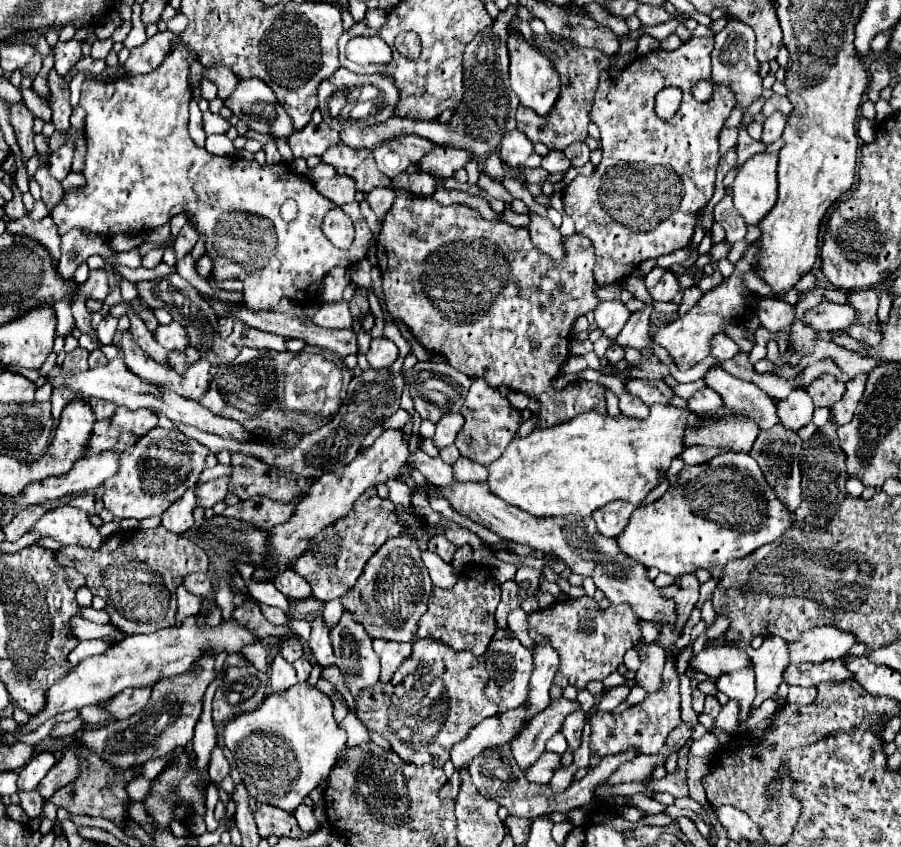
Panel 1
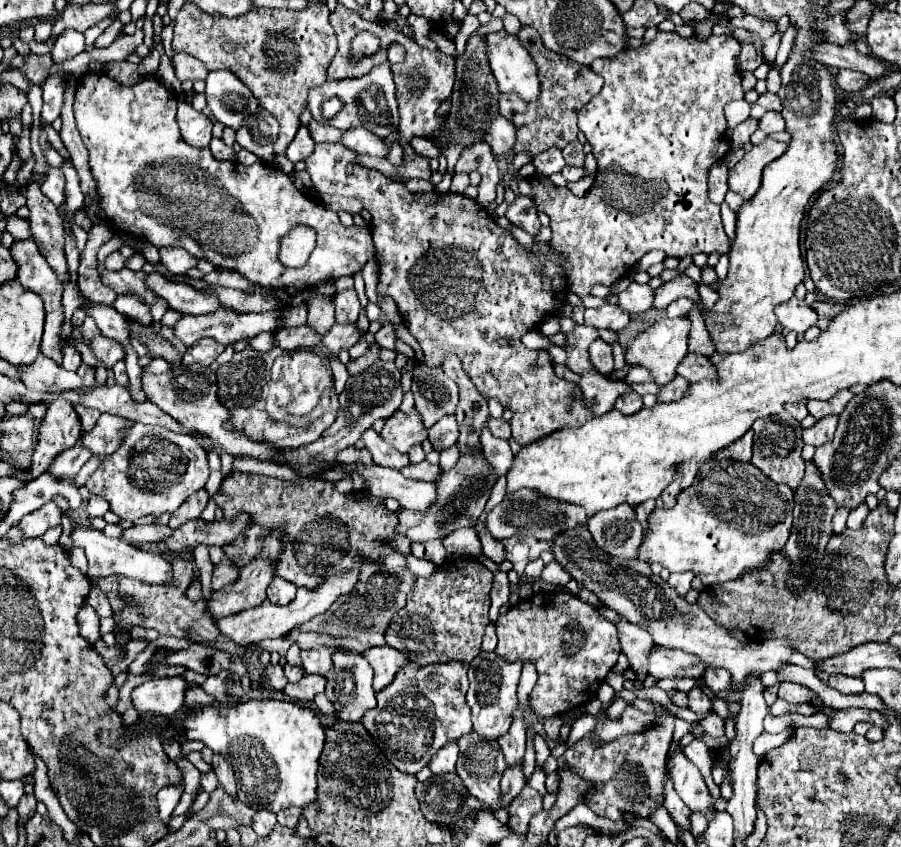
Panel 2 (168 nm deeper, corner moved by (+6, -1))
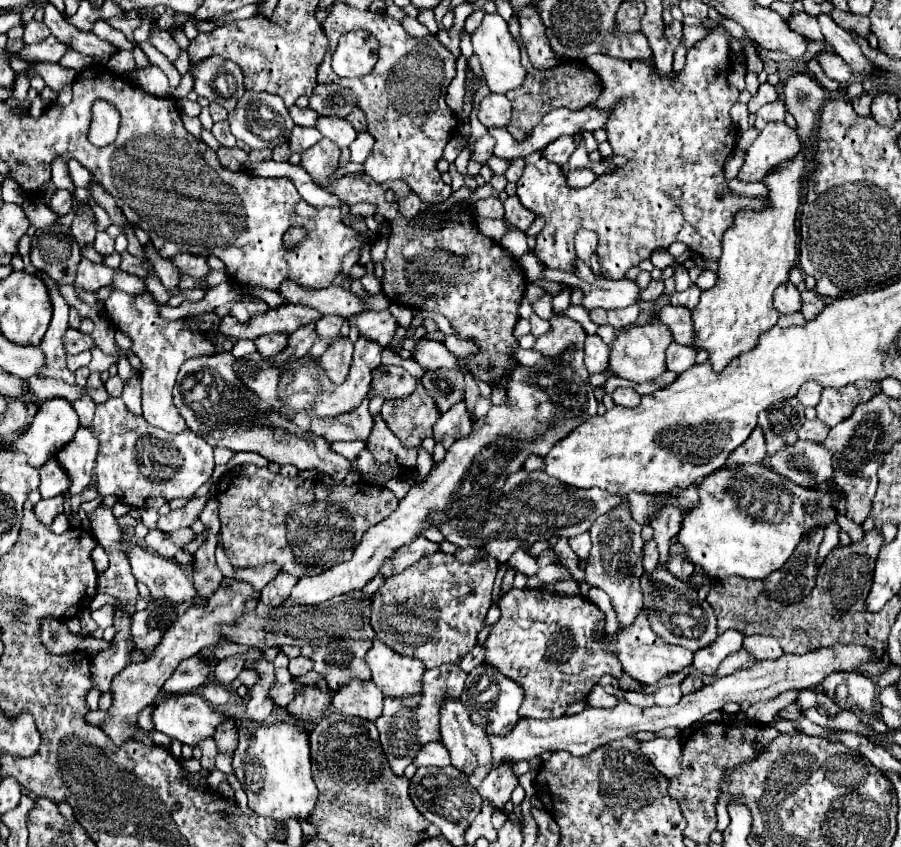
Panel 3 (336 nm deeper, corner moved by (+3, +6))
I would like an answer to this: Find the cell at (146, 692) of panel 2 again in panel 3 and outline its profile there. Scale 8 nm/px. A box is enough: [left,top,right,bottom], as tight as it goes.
[162,656,212,694]

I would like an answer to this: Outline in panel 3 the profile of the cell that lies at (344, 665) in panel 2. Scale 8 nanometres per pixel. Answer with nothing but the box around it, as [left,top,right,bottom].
[332,680,384,722]

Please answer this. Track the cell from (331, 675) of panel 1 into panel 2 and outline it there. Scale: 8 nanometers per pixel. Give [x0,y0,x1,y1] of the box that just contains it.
[283,675,325,703]

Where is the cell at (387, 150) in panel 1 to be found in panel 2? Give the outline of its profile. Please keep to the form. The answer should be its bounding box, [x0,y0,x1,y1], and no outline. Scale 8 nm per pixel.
[341,127,389,161]

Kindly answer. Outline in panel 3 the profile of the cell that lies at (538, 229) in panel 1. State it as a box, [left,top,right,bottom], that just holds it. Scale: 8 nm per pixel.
[504,196,534,230]

